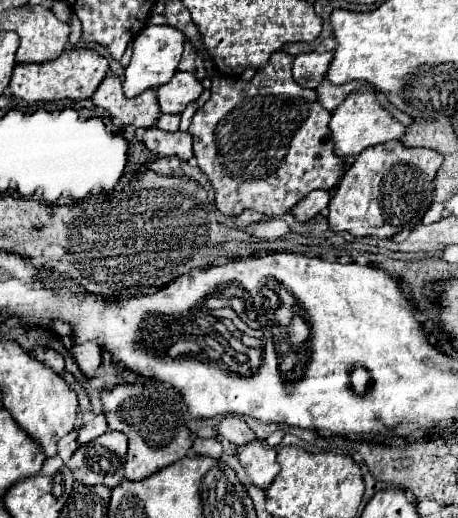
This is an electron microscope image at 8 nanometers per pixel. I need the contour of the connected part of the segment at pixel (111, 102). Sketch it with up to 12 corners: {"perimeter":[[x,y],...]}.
{"perimeter":[[109,73],[93,95],[117,123],[151,129],[161,115],[153,89],[135,99]]}

